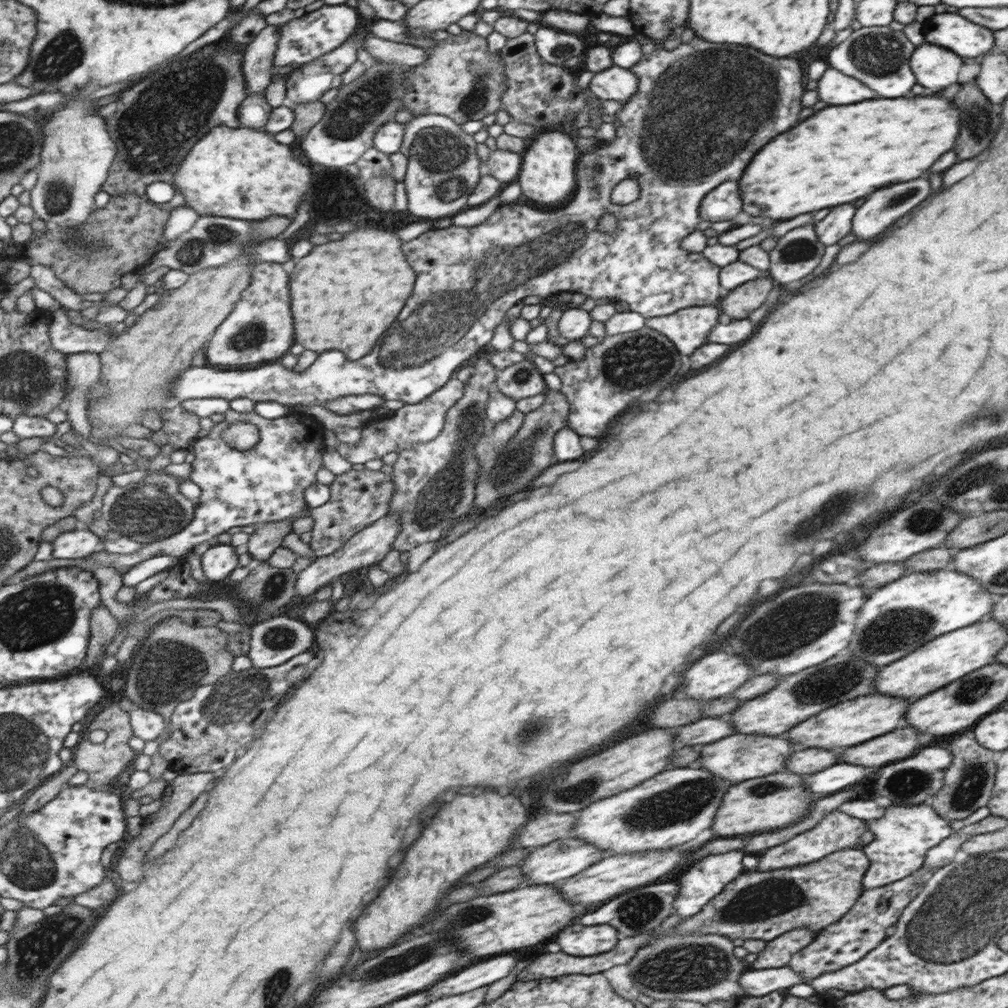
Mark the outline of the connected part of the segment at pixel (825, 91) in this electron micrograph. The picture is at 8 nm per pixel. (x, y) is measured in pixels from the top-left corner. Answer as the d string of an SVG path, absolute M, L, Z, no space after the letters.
M829 66L823 71L823 76L817 80L815 92L817 100L825 102L827 106L841 106L841 104L853 104L875 98L875 94L867 86Z

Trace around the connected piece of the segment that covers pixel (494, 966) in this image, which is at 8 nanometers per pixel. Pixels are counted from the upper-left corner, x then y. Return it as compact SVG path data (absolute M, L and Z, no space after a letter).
M513 954L495 955L492 958L479 960L469 967L457 970L455 976L449 976L445 980L438 981L437 986L431 986L427 992L431 994L431 998L449 996L474 988L489 985L499 978L508 976L510 971L515 969L519 964L521 956L513 956Z

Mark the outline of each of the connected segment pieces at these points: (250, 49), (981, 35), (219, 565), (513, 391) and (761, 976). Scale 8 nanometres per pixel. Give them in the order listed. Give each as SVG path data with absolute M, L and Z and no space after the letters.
M267 26L245 49L244 72L249 94L263 94L271 84L275 54L283 26Z
M935 14L922 25L926 42L945 46L947 50L951 48L955 54L961 54L961 58L977 58L995 46L991 29L981 28L957 14Z
M213 544L201 556L201 567L210 582L219 582L239 567L239 556L229 544Z
M525 357L521 362L511 364L499 371L496 389L516 401L544 393L547 390L547 384L534 363Z
M787 965L773 969L751 969L740 978L743 994L747 997L758 997L773 991L785 993L793 985L803 982L804 980Z

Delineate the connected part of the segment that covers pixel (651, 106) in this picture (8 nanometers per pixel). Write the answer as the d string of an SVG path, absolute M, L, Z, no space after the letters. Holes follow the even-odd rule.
M694 36L674 50L662 48L643 53L629 70L641 78L641 94L616 111L614 138L607 142L599 141L587 154L581 155L576 166L577 188L567 204L555 209L539 208L524 200L500 205L473 228L449 226L443 230L427 230L415 240L405 242L409 266L417 270L417 290L413 290L413 298L405 302L401 318L396 316L397 326L385 330L365 356L353 361L345 358L339 350L329 350L323 352L307 371L285 368L281 363L246 370L189 366L171 384L174 402L178 404L192 398L225 398L230 401L251 398L256 403L327 407L329 402L343 396L371 393L385 398L385 401L415 404L457 379L456 374L461 368L488 355L492 351L496 326L525 296L542 299L549 294L579 292L591 299L625 302L629 311L640 314L644 319L667 316L692 306L718 303L723 293L719 283L720 267L708 262L701 254L681 249L679 242L695 231L699 224L700 202L709 190L721 182L739 180L745 166L763 144L801 122L801 110L805 110L801 106L801 94L809 90L809 82L805 82L805 66L801 66L797 58L769 58L753 48L709 44ZM687 74L691 76L689 86ZM591 170L599 171L599 176L590 178L586 173ZM623 179L637 181L638 197L629 204L613 204L610 201L612 190ZM605 213L617 218L617 228L613 232L597 232L597 221ZM387 336L389 342L383 342Z

